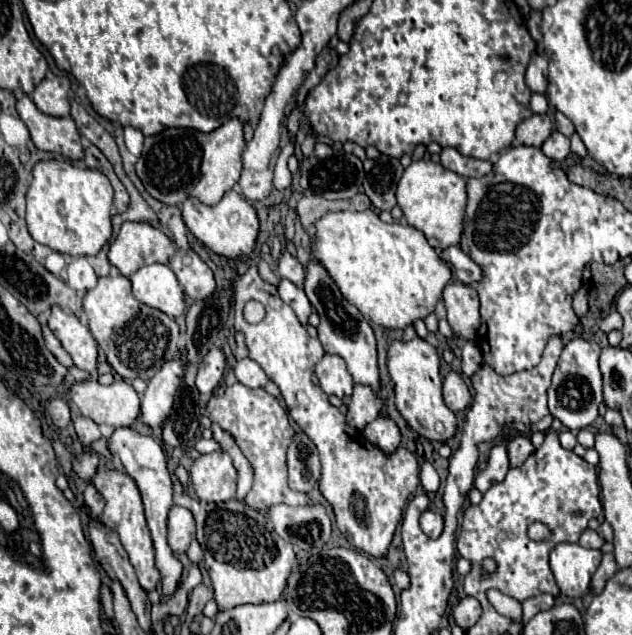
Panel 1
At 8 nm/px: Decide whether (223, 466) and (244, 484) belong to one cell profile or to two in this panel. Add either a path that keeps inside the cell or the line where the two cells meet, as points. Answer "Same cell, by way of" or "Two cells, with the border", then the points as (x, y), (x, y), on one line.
Two cells, with the border (222, 450), (228, 453), (228, 455), (231, 457), (233, 461), (234, 467), (237, 469), (238, 475), (236, 499)

